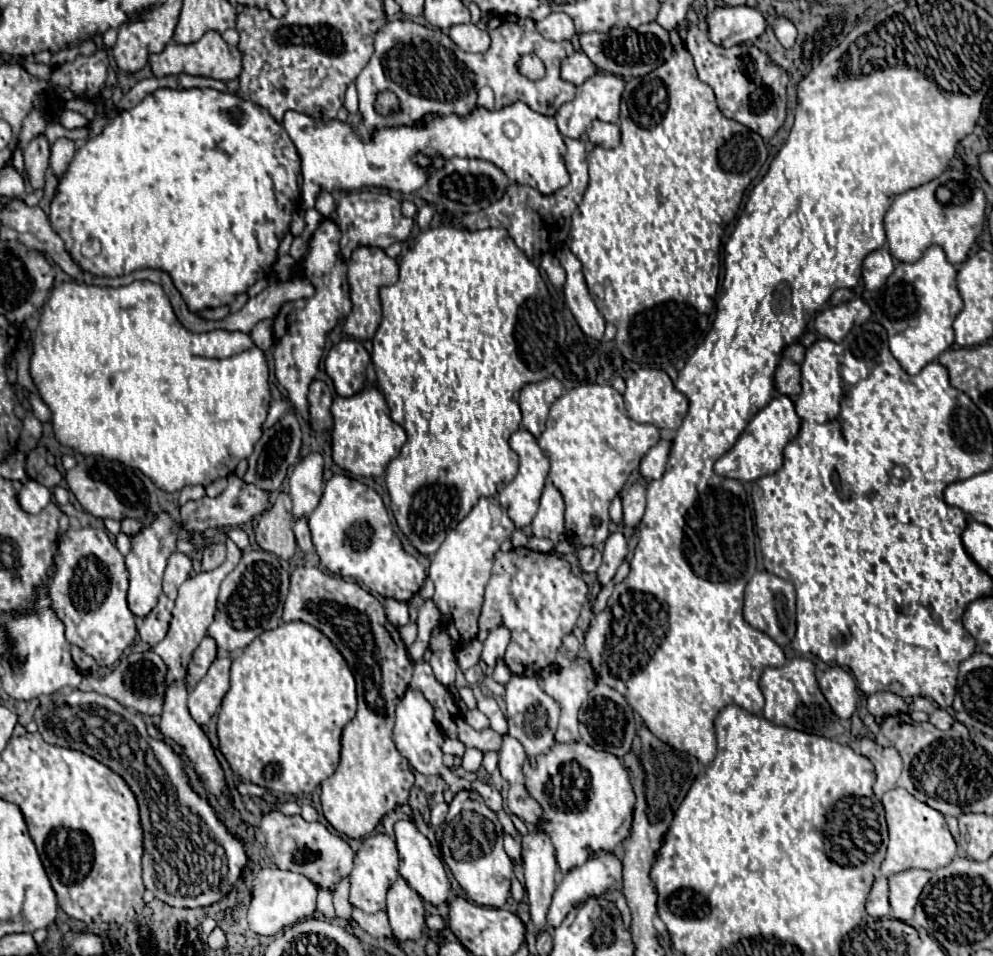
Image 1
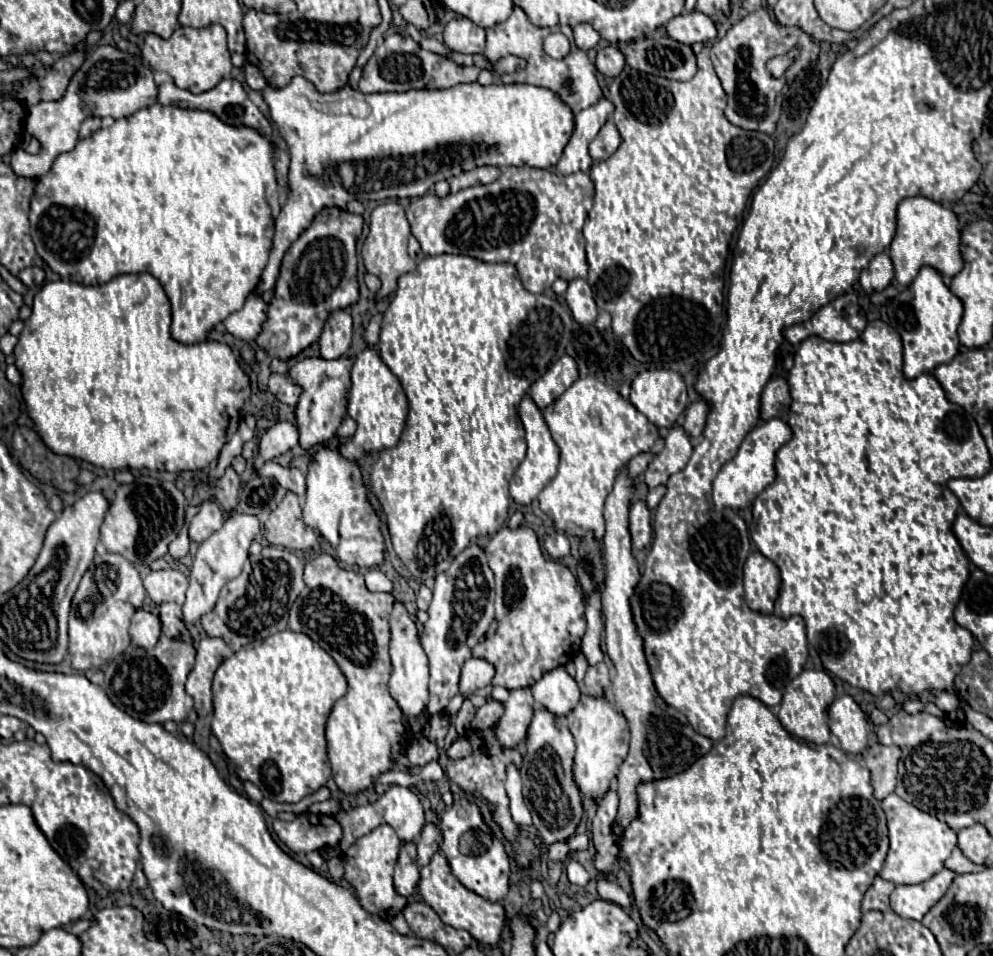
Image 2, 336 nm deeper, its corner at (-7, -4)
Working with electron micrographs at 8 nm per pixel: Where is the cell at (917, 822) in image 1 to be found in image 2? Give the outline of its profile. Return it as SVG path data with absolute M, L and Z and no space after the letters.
M896 793L888 795L882 801L882 809L888 819L888 831L890 831L890 851L884 861L884 867L880 871L880 877L894 883L922 883L930 879L934 873L938 873L944 867L944 861L950 857L952 849L956 847L956 831L952 831L946 823L938 821L936 817L916 809L912 803L906 803Z

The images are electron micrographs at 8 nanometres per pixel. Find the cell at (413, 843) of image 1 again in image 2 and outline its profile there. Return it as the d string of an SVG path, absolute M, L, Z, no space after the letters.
M392 785L374 805L362 805L362 807L350 809L348 813L346 813L346 811L344 811L344 813L338 813L336 819L338 819L338 823L340 823L342 831L344 831L344 837L342 837L342 843L340 843L342 853L344 853L356 839L360 839L360 837L366 835L368 831L376 829L378 825L384 825L384 823L390 825L390 827L398 833L398 837L400 837L402 843L410 843L410 841L414 841L414 839L420 835L420 831L422 831L422 827L424 827L424 823L426 823L426 821L424 821L424 809L422 809L422 803L420 803L420 799L416 797L416 793L412 793L410 789L400 787L400 785Z

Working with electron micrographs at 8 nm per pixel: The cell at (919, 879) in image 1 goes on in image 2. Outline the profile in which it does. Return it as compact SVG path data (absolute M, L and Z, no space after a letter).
M942 869L932 879L918 883L918 885L898 885L892 891L890 905L896 915L904 919L916 919L922 921L922 917L930 911L930 907L940 901L940 897L946 893L948 885L952 883L954 873L950 869Z

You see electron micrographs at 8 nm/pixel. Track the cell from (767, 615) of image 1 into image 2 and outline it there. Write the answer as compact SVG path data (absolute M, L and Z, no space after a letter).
M752 553L744 565L744 599L748 607L752 611L772 615L774 601L780 595L780 587L782 587L782 579L780 579L780 571L776 569L776 565L772 565L772 561L768 561L762 553Z

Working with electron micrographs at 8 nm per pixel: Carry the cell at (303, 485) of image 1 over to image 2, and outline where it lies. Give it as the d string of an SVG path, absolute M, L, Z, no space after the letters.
M304 359L296 363L290 371L288 377L294 379L296 383L302 385L304 393L300 395L300 401L296 405L296 421L300 429L300 447L302 449L312 449L318 443L326 443L336 435L336 429L342 423L342 417L346 415L346 393L348 393L348 373L352 367L352 359L336 359L336 361L326 361L326 359Z

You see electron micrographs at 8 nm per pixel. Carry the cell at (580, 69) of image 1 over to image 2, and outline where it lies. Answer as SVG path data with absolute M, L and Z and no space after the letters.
M608 45L604 49L598 49L598 55L596 55L596 69L604 75L604 77L618 77L620 71L624 69L624 55Z

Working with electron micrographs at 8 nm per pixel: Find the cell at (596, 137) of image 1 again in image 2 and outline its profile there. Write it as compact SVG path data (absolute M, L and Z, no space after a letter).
M610 119L604 123L600 133L590 143L590 155L592 155L592 159L608 159L620 147L620 143L622 143L622 137L620 137L614 121Z

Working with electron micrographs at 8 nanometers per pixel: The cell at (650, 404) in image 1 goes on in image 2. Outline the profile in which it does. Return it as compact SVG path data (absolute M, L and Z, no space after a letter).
M670 369L642 371L632 381L630 403L656 427L670 429L682 419L688 407L684 379Z

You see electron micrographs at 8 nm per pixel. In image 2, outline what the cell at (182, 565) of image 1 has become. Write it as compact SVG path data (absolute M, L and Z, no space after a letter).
M162 569L150 571L144 579L144 587L154 603L174 601L178 605L184 603L184 593L188 589L188 577L178 569Z

